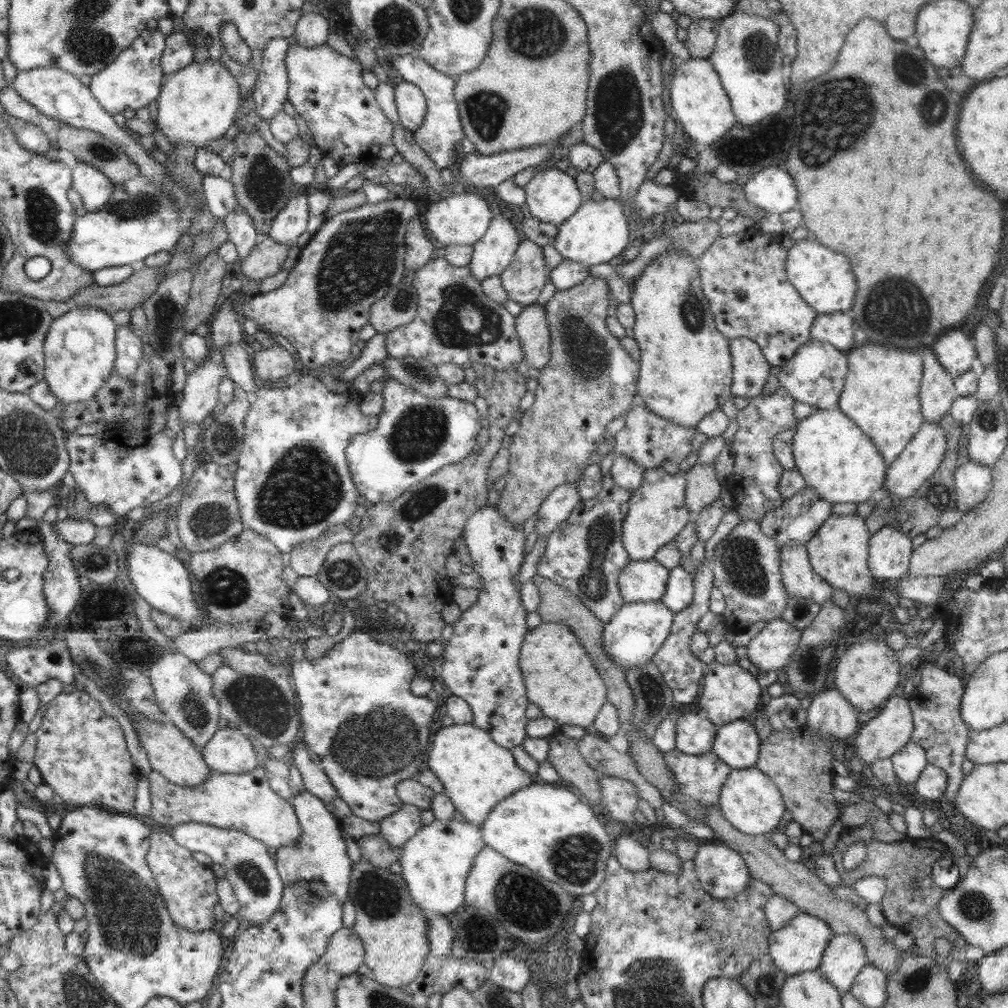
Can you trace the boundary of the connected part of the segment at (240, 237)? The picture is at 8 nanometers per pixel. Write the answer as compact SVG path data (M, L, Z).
M244 209L232 212L222 219L229 233L228 241L235 245L241 259L248 258L248 254L261 239L261 235L255 230L253 220Z

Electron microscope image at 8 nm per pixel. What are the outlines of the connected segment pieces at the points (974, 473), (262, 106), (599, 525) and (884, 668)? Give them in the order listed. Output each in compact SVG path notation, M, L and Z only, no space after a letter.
M966 462L955 470L955 506L962 514L970 511L986 498L992 485L992 469L988 465Z
M272 38L263 50L262 67L256 79L253 98L256 102L254 112L268 123L272 116L283 110L288 100L289 82L284 63L288 48L285 38Z
M610 473L602 476L600 492L594 498L581 499L580 503L572 510L572 514L548 535L545 552L537 564L537 575L547 578L547 580L574 594L604 624L612 621L612 618L626 604L620 593L619 577L622 568L631 560L622 540L622 524L625 516L620 511L620 506L624 502L628 502L630 497L631 492L618 486L612 480Z
M860 639L842 654L836 664L836 689L856 707L858 713L868 713L888 700L899 686L901 668L896 650L892 650L887 642Z

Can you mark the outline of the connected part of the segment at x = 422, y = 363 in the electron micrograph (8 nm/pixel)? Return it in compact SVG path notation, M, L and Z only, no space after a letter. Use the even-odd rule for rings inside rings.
M408 356L404 358L386 357L378 363L384 366L386 377L412 388L421 395L428 396L428 398L440 398L446 397L448 394L448 386L437 376L436 365L430 364L428 361Z

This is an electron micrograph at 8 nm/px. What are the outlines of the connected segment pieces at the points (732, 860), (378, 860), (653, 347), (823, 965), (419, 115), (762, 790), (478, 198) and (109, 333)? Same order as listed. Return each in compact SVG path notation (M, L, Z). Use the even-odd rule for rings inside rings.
M720 840L701 842L693 862L700 885L716 899L732 899L748 886L745 860Z
M380 833L369 834L357 839L360 847L361 858L373 866L389 868L399 860L402 852L401 846L390 845Z
M668 249L654 257L645 271L636 278L634 291L629 302L635 312L633 326L634 340L640 347L639 376L636 380L636 395L640 403L664 417L684 427L697 427L710 412L720 409L732 396L733 380L730 340L716 330L710 303L704 296L698 258L682 249Z
M835 934L828 940L828 946L826 946L824 956L822 956L822 960L817 968L826 975L826 978L832 985L836 986L838 992L843 994L850 990L852 982L862 972L862 969L870 964L865 954L866 947L855 936Z
M404 80L396 84L395 102L399 126L414 133L423 124L426 113L426 100L420 87Z
M756 766L731 769L720 790L719 807L722 815L736 829L748 833L748 835L764 835L766 832L774 830L786 812L780 789Z
M465 191L430 204L422 219L426 221L426 228L432 237L446 248L454 244L474 245L486 233L493 216L490 202L482 194Z
M71 305L66 314L54 318L44 340L44 380L65 404L90 400L102 388L115 368L117 325L106 311L90 305Z

